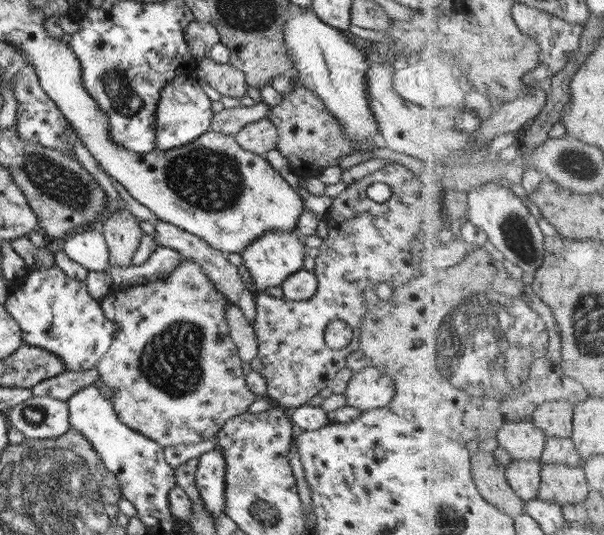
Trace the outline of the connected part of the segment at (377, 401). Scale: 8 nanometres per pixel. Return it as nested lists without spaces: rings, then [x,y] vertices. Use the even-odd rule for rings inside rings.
[[[371,366],[355,371],[343,392],[346,405],[360,411],[385,407],[393,395],[393,379]]]

